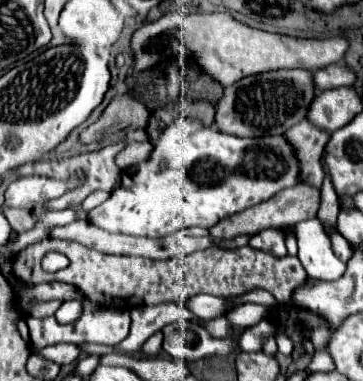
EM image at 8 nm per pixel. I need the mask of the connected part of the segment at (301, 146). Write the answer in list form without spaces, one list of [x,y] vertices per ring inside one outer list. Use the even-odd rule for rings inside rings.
[[[307,118],[285,134],[285,138],[293,144],[297,158],[301,162],[303,182],[317,186],[317,188],[321,188],[321,180],[323,180],[319,156],[321,156],[325,144],[329,142],[329,136],[331,134],[327,134],[323,128],[315,128],[313,122],[309,122]]]

